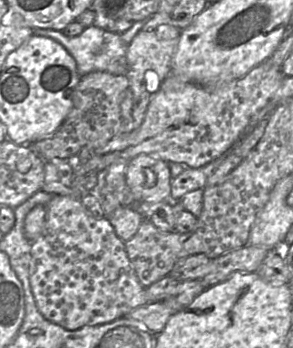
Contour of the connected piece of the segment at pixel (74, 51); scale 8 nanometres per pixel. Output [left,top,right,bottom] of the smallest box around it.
[33,25,127,77]

